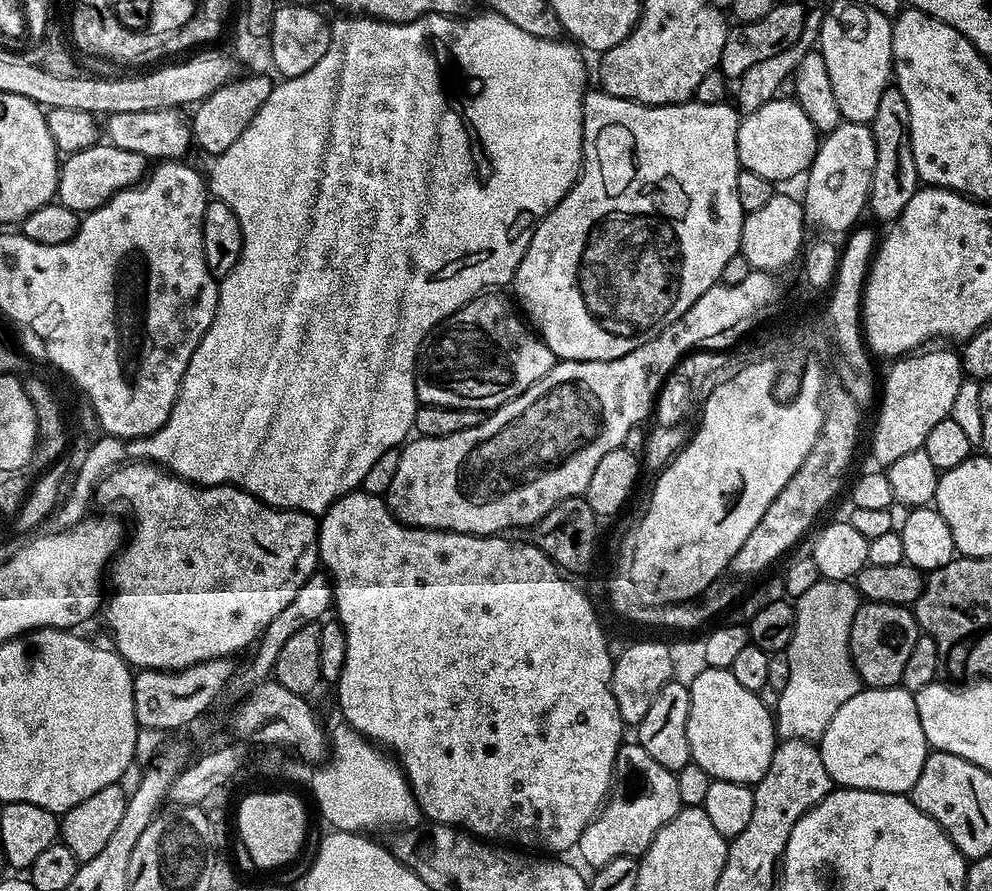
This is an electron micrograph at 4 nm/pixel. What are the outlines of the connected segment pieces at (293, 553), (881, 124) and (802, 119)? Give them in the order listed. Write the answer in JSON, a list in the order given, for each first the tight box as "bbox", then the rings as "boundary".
[{"bbox":[95,462,318,672],"boundary":[[[125,462],[112,471],[107,472],[95,485],[96,500],[101,504],[101,509],[108,510],[111,504],[121,504],[124,508],[132,511],[132,524],[130,520],[130,535],[126,543],[120,549],[118,555],[110,565],[110,588],[116,593],[107,597],[102,608],[102,617],[108,623],[112,631],[111,643],[115,651],[119,652],[133,669],[149,668],[150,670],[162,670],[163,672],[177,672],[183,668],[189,668],[202,662],[211,660],[223,660],[235,657],[235,652],[243,648],[251,649],[259,641],[260,635],[274,622],[274,617],[290,602],[294,602],[294,594],[302,590],[302,582],[310,578],[318,568],[318,520],[317,517],[306,512],[289,512],[287,508],[272,508],[264,504],[256,496],[244,492],[241,488],[234,488],[230,484],[213,484],[201,486],[191,484],[181,476],[174,476],[171,472],[153,466],[148,462]]]},{"bbox":[867,86,922,222],"boundary":[[[894,86],[885,90],[878,102],[878,114],[874,114],[870,127],[874,134],[876,157],[867,211],[873,212],[880,220],[894,222],[902,210],[906,210],[906,202],[914,198],[916,189],[922,184],[914,166],[914,150],[910,146],[910,109],[906,106],[906,98],[902,98],[902,90]]]},{"bbox":[738,98,818,182],"boundary":[[[794,98],[782,100],[772,99],[761,106],[749,116],[743,117],[738,126],[738,158],[741,169],[745,172],[762,174],[762,178],[779,182],[779,180],[792,180],[795,176],[803,177],[812,164],[812,159],[818,147],[818,133],[810,118],[806,118],[806,110]]]}]

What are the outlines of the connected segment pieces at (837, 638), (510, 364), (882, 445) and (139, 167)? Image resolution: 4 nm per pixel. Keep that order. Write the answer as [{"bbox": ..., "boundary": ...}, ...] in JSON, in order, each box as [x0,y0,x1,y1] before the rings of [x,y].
[{"bbox":[774,578,862,742],"boundary":[[[823,578],[795,601],[796,625],[786,649],[790,682],[779,689],[776,708],[774,704],[776,735],[780,740],[818,742],[834,714],[862,689],[848,649],[850,626],[861,603],[855,583]]]},{"bbox":[416,294,558,414],"boundary":[[[500,294],[478,295],[432,331],[416,357],[416,398],[420,404],[487,414],[493,408],[501,408],[506,402],[518,398],[518,394],[534,386],[534,382],[538,382],[538,378],[545,376],[553,364],[557,363],[558,358],[550,350],[550,346],[544,344],[522,319],[513,301],[508,300],[503,300]]]},{"bbox":[872,348,962,466],"boundary":[[[936,348],[933,352],[920,350],[915,354],[909,354],[897,359],[896,364],[888,372],[888,377],[882,380],[882,391],[878,396],[878,408],[880,413],[876,416],[876,425],[872,428],[872,456],[877,460],[877,465],[887,466],[898,462],[906,454],[914,454],[921,451],[930,435],[930,430],[938,426],[938,422],[949,419],[952,414],[954,398],[958,394],[958,386],[962,382],[960,370],[960,357],[955,351],[947,352],[944,348]]]},{"bbox":[55,142,150,214],"boundary":[[[98,142],[86,150],[78,150],[63,157],[55,199],[77,214],[93,212],[111,196],[140,183],[149,171],[150,162],[134,150],[122,150],[107,142]]]}]

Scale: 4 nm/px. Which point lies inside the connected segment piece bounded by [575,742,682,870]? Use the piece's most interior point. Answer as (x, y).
(644, 795)

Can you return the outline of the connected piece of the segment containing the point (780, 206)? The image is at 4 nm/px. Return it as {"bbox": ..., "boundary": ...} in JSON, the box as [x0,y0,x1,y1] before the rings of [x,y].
{"bbox":[739,194,806,274],"boundary":[[[774,194],[770,202],[765,202],[759,210],[745,215],[739,255],[744,256],[755,271],[780,274],[783,268],[790,267],[795,260],[797,263],[806,244],[804,228],[806,221],[803,203],[797,197],[795,200],[792,196]]]}

